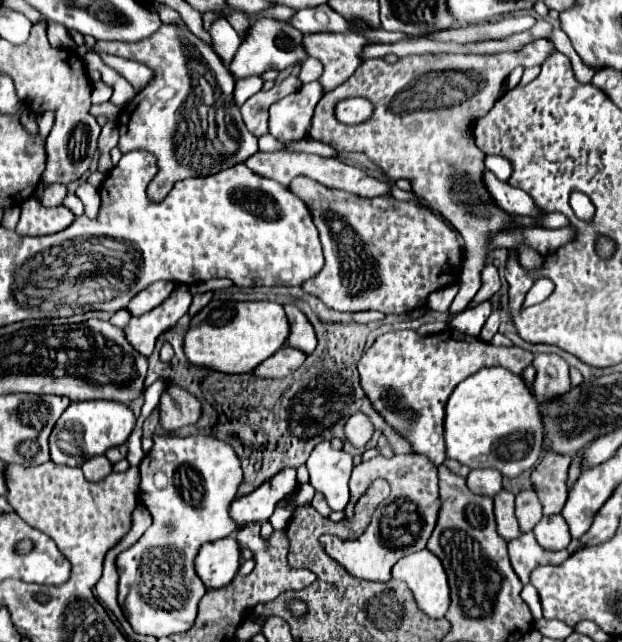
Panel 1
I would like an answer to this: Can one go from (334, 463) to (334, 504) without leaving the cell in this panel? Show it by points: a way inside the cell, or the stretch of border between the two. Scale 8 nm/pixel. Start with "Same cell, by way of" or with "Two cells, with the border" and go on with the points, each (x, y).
Same cell, by way of (327, 480)

